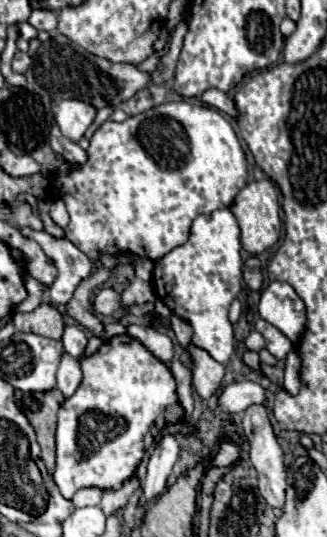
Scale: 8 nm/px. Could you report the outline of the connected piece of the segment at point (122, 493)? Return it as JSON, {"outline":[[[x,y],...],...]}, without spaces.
{"outline":[[[131,478],[129,482],[125,482],[125,484],[123,484],[121,488],[117,488],[117,490],[105,490],[99,508],[105,512],[105,516],[111,516],[111,514],[119,512],[121,508],[125,508],[127,498],[135,492],[137,486],[139,486],[139,480],[137,480],[137,478]]]}

